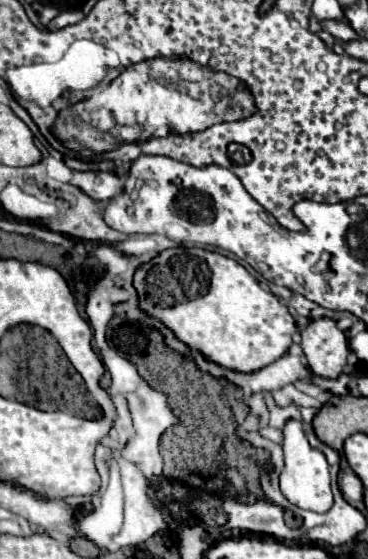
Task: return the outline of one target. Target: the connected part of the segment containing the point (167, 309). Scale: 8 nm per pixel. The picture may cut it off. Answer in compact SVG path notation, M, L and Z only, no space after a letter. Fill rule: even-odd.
M173 247L155 255L151 261L137 267L133 275L133 287L137 291L139 309L149 317L161 321L173 335L199 351L207 361L239 373L255 373L279 357L283 357L293 341L297 329L289 309L271 293L263 291L257 279L235 259L219 255L201 247Z

